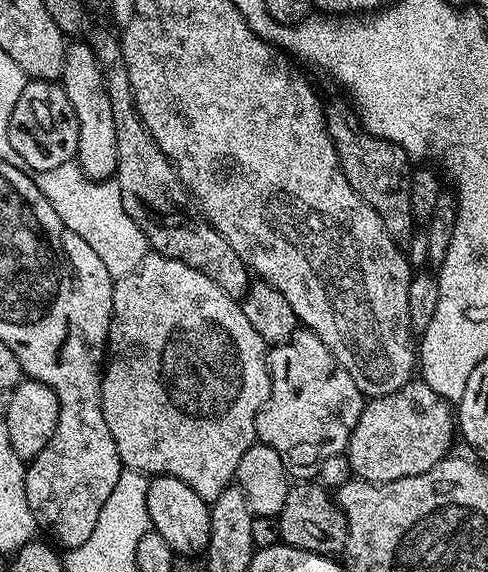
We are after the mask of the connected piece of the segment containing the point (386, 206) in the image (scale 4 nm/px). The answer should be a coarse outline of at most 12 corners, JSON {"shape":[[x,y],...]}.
{"shape":[[350,103],[327,129],[349,186],[403,242],[417,224],[413,161],[369,134]]}

